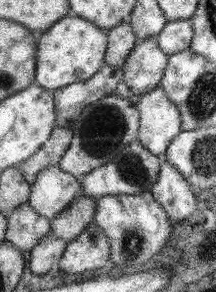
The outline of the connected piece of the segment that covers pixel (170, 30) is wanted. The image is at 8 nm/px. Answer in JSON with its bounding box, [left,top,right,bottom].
[156,19,195,55]

